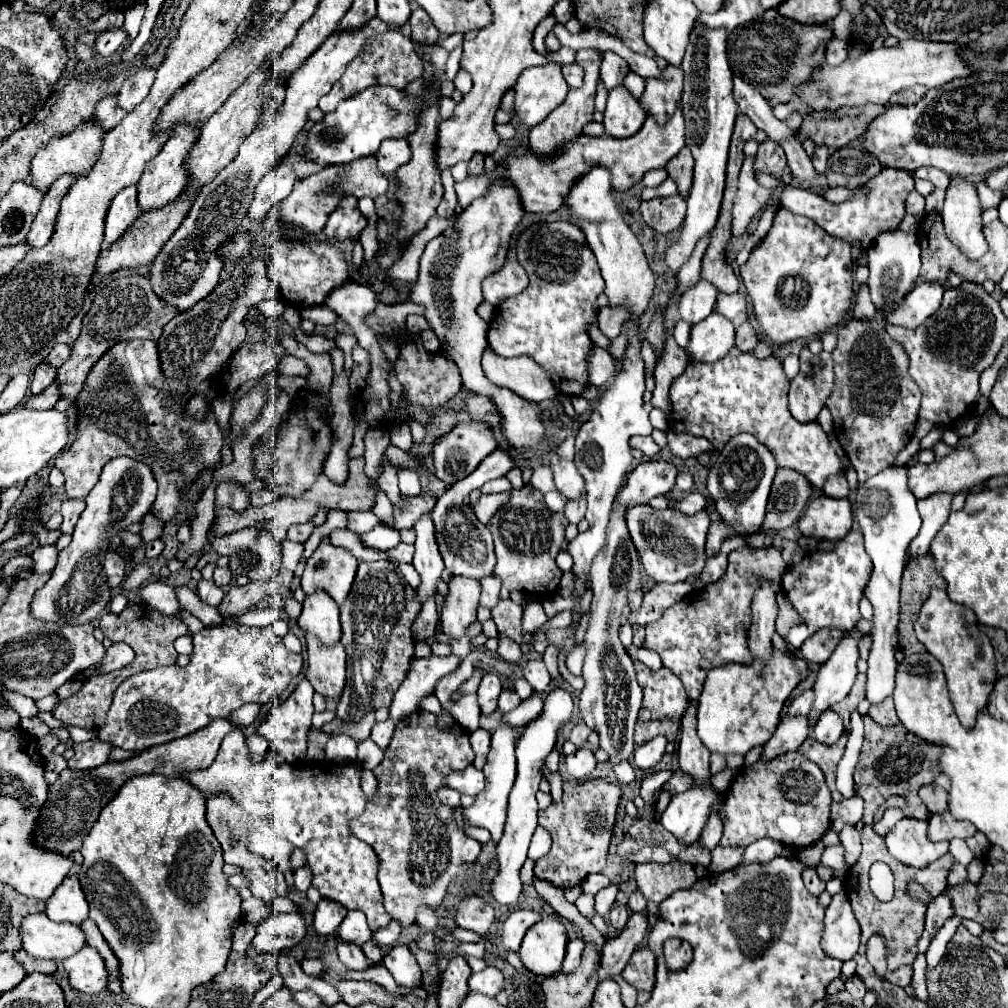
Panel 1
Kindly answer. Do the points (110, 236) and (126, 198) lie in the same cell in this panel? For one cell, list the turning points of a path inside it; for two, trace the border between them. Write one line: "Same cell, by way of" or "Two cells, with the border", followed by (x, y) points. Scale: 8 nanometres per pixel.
Same cell, by way of (120, 216)

